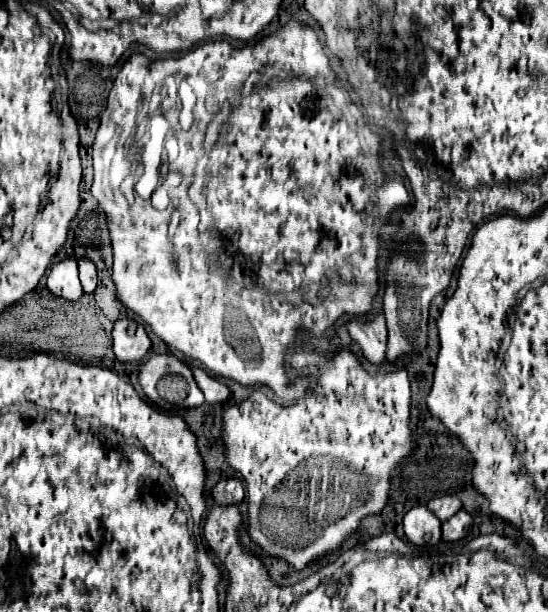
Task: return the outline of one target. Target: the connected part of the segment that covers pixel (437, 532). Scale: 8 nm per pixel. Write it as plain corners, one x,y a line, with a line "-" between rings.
417,505
405,513
403,531
415,545
437,545
441,539
441,521
425,505

